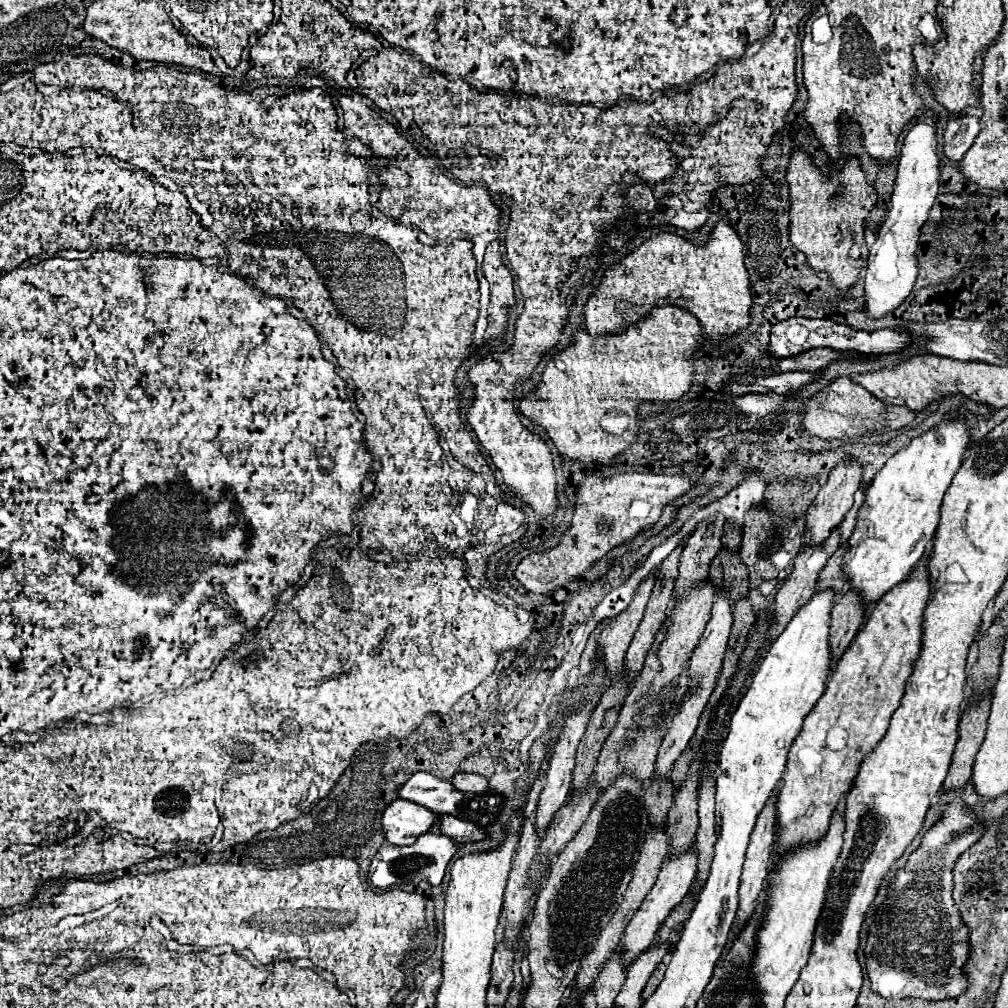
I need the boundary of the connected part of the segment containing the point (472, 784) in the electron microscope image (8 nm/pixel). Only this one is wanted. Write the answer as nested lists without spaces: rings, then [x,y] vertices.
[[[459,772],[451,778],[451,784],[461,790],[461,792],[471,792],[471,794],[483,794],[487,792],[487,778],[479,776],[479,774],[467,774],[467,772]]]

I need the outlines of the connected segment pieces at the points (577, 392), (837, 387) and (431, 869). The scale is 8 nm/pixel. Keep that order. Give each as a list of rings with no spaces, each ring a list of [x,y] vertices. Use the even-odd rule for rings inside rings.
[[[665,304],[665,308],[655,308],[641,320],[641,324],[633,324],[633,328],[625,328],[621,336],[589,336],[585,324],[573,330],[573,344],[547,360],[541,382],[535,390],[527,392],[519,400],[519,410],[541,424],[557,450],[579,462],[595,462],[595,464],[613,464],[615,456],[621,454],[635,438],[637,438],[637,404],[639,400],[655,400],[659,404],[679,400],[693,382],[693,366],[689,358],[701,346],[701,326],[691,312],[685,308],[673,308],[673,304]]]
[[[847,376],[831,380],[825,388],[821,388],[819,392],[815,392],[813,396],[809,396],[803,402],[805,402],[803,424],[805,424],[807,432],[815,432],[815,436],[821,436],[821,438],[843,440],[843,438],[857,438],[867,432],[879,432],[883,428],[899,430],[899,428],[909,426],[915,418],[913,410],[909,410],[905,406],[883,404],[871,392],[865,392],[865,388],[861,388],[861,384],[853,382]]]
[[[425,832],[425,836],[419,836],[415,844],[411,846],[393,846],[385,844],[379,848],[375,858],[371,860],[369,868],[369,881],[380,889],[387,889],[391,885],[399,884],[419,884],[419,882],[429,882],[433,886],[439,886],[445,874],[445,868],[453,854],[457,852],[455,840],[437,834],[437,832]]]

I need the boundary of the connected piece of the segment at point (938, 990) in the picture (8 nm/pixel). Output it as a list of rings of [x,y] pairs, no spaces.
[[[955,800],[947,806],[943,818],[927,830],[921,840],[921,846],[909,856],[909,862],[899,870],[897,878],[889,884],[889,896],[885,904],[877,910],[869,926],[869,938],[865,944],[867,972],[871,978],[873,992],[883,998],[925,998],[925,1000],[943,1000],[961,996],[967,988],[965,976],[961,972],[963,962],[969,954],[969,928],[963,924],[959,910],[951,898],[953,888],[953,862],[961,852],[971,848],[983,832],[983,826],[965,810],[961,800]]]

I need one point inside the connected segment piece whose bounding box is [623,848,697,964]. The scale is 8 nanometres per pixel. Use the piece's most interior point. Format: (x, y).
(674, 880)

